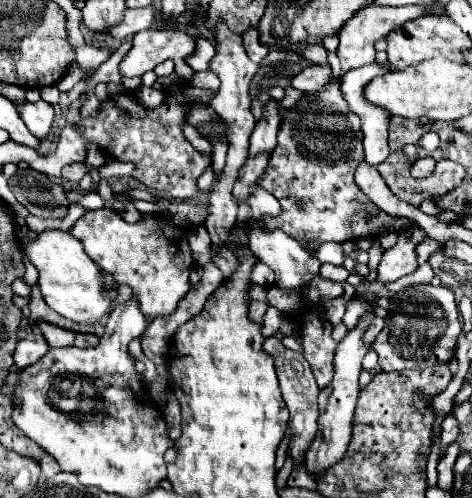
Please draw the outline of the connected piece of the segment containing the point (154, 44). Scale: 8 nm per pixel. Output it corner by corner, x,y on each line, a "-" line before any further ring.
147,29
147,31
139,31
133,37
131,49
127,51
127,55
123,57
123,61
119,63
119,73
123,77
139,77
147,71
153,71
159,63
163,63
165,59
173,59
175,61
175,71
180,77
189,81
194,71
186,64
185,57
191,55
195,51
195,39
191,35
187,35
185,31
179,29

